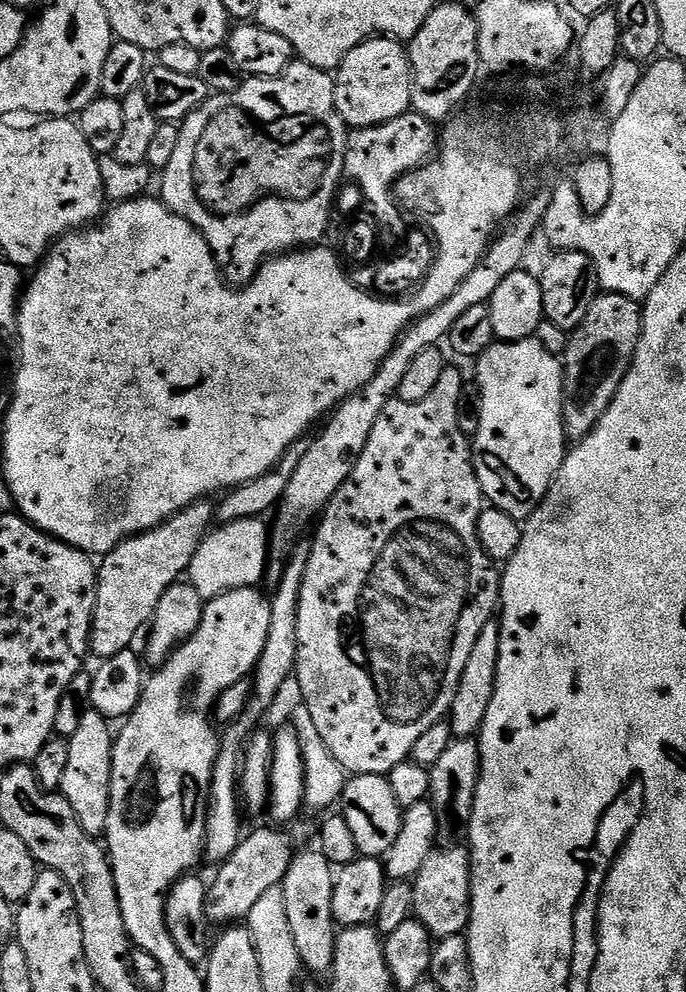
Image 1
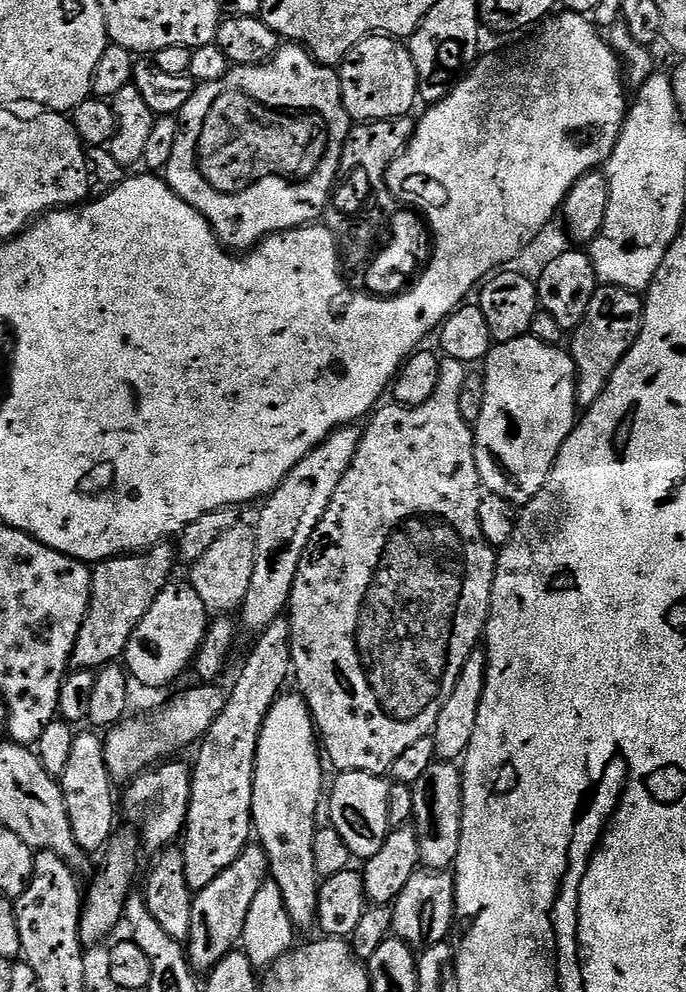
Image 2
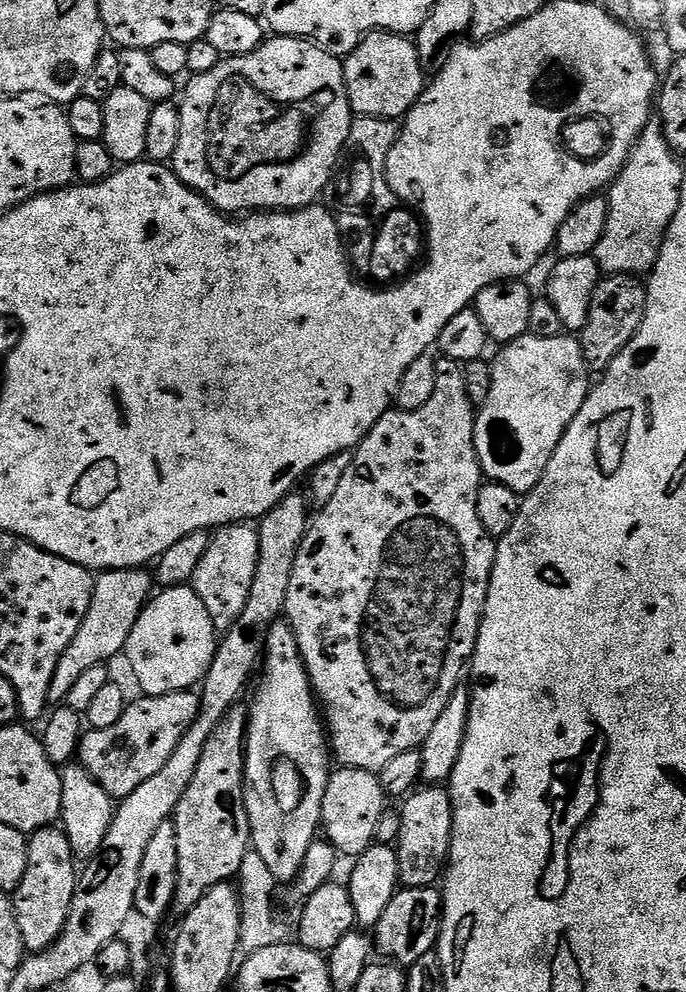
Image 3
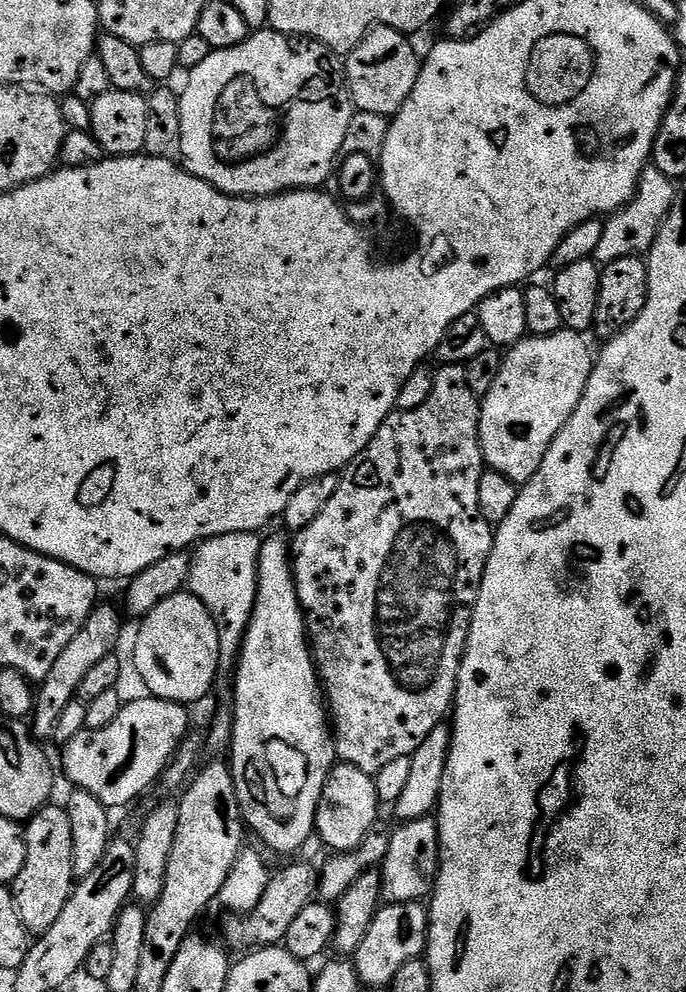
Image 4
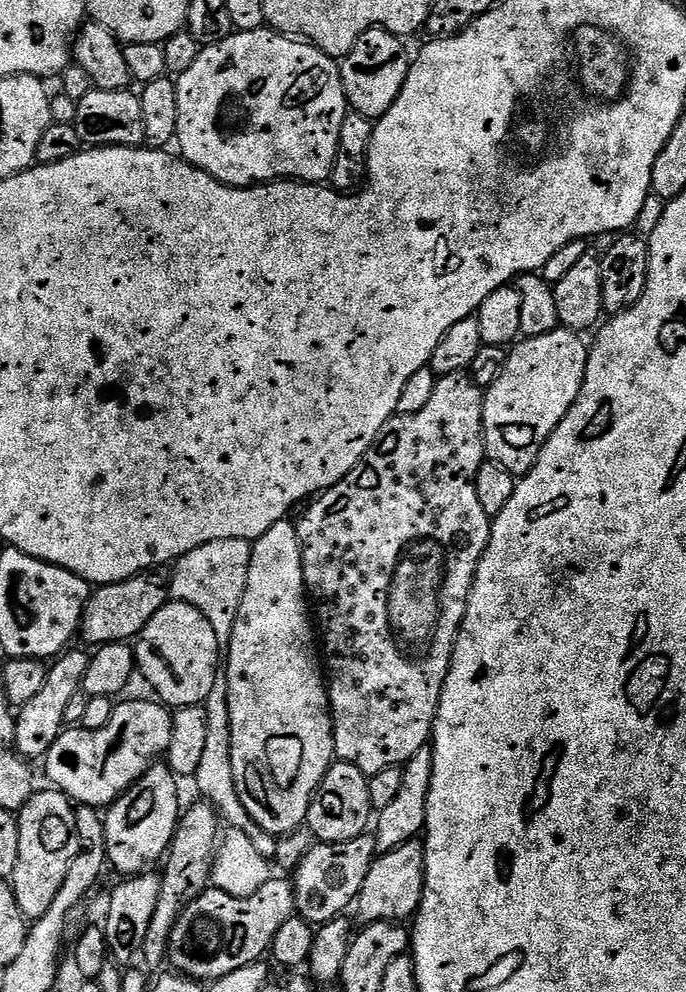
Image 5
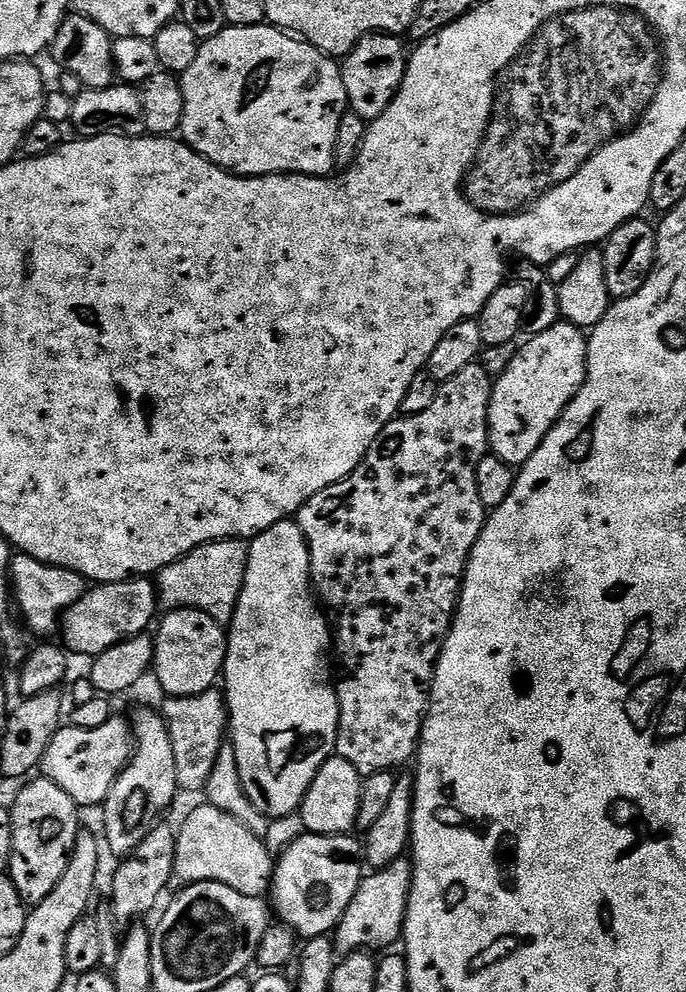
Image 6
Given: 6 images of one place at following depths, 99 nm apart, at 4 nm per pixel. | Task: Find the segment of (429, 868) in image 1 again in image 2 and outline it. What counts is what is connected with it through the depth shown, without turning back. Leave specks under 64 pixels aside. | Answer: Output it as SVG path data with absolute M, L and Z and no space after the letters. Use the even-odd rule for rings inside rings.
M418 870L402 886L402 894L391 905L395 939L406 942L413 950L445 943L456 920L456 881L448 872Z

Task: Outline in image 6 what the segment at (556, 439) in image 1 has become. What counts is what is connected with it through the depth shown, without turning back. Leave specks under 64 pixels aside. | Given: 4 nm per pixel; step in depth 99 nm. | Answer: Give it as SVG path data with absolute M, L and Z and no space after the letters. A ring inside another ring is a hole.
M567 322L555 324L550 326L550 330L542 330L542 334L525 339L523 342L524 345L521 343L517 347L514 362L510 362L504 373L495 377L488 411L488 442L491 455L502 458L513 466L525 464L530 454L534 454L534 450L542 446L546 434L560 419L566 405L578 394L588 373L588 342L585 333L573 324Z

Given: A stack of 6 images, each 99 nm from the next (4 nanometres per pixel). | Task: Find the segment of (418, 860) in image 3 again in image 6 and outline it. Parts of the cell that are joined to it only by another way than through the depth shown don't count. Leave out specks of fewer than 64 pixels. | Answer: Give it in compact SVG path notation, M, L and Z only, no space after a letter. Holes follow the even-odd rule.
M401 858L390 866L369 871L360 881L350 906L346 906L346 914L342 914L340 923L334 929L337 953L363 952L376 950L376 947L388 950L391 944L399 945L404 935L404 919L411 889L411 859Z

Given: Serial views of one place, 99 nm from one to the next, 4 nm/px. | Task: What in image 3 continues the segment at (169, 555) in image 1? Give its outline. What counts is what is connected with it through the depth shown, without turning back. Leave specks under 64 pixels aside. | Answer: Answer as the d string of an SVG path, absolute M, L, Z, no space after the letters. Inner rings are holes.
M144 568L101 572L95 577L95 582L90 598L90 610L86 610L86 618L82 618L82 626L78 626L74 642L70 642L70 646L66 646L66 654L58 658L58 666L50 682L49 705L63 705L66 694L70 694L70 689L74 687L78 677L90 670L90 666L108 664L116 655L119 657L123 653L130 638L130 630L134 630L134 622L138 622L140 613L154 592L153 573Z

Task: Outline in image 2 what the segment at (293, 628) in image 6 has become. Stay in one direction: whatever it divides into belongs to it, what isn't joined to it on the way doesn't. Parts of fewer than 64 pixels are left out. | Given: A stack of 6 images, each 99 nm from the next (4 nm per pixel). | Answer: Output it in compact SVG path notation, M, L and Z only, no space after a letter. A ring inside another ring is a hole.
M281 694L274 702L270 714L266 714L266 722L262 726L262 734L258 738L256 769L254 770L254 798L252 799L252 826L260 847L268 856L270 879L278 886L278 890L282 890L282 902L286 902L286 910L290 914L292 924L297 930L315 929L320 915L318 898L322 877L314 866L314 834L318 827L316 811L319 808L321 811L322 797L326 792L325 765L322 763L322 748L318 743L318 733L316 725L312 722L312 711L308 709L308 703L299 694L288 695Z

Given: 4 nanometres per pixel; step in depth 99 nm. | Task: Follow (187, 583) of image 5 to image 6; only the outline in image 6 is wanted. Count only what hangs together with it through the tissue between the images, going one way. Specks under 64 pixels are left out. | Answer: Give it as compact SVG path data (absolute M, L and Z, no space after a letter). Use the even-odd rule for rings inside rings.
M215 540L198 546L158 573L159 603L168 610L197 608L210 614L210 618L214 618L221 626L227 626L232 622L236 603L242 594L247 565L248 544L244 540Z

